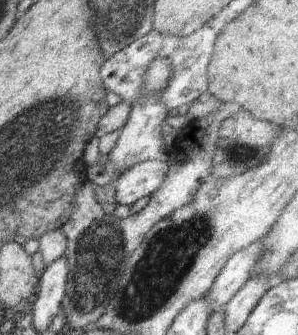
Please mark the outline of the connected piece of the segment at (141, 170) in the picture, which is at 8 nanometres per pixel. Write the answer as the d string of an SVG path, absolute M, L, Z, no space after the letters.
M168 160L143 161L124 170L114 181L117 205L131 206L138 199L150 197L166 179Z

